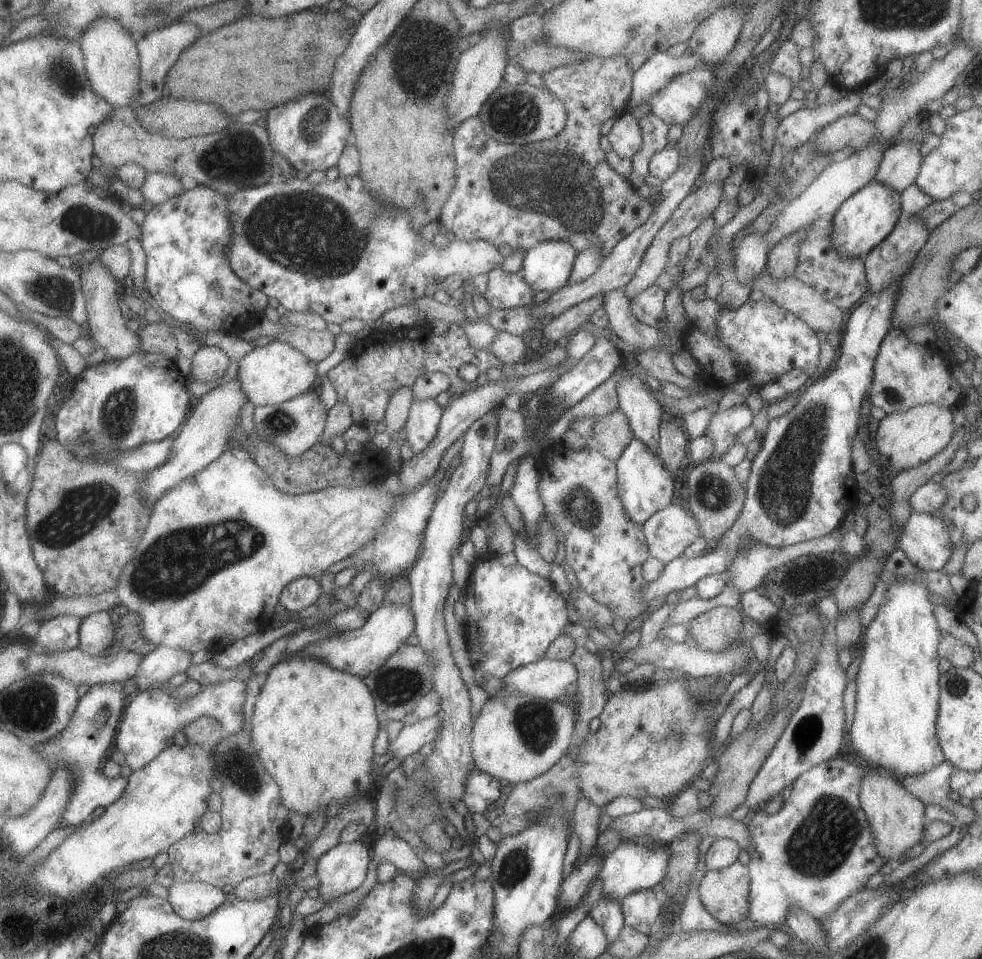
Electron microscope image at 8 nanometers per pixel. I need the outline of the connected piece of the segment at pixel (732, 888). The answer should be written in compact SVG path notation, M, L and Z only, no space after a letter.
M738 860L718 871L705 871L698 882L697 890L703 908L723 925L739 922L748 916L748 892L750 878L748 865L743 866Z

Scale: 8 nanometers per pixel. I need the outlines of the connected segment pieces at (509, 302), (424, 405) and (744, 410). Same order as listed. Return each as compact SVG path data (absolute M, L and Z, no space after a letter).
M496 266L488 273L484 298L491 309L508 309L531 304L533 292L520 273L504 273Z
M433 399L412 400L404 430L413 455L421 452L435 438L441 413L442 409Z
M735 405L712 414L703 435L712 440L714 458L721 457L734 443L735 434L751 425L751 417L749 407Z

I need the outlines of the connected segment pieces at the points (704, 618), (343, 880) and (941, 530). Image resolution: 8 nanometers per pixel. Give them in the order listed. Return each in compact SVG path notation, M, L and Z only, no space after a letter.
M715 607L686 623L688 633L702 651L721 651L738 635L743 617L735 607Z
M360 841L338 842L316 862L318 892L325 900L355 890L365 878L369 852Z
M938 510L933 513L912 512L907 522L902 526L897 548L901 549L913 566L924 570L941 570L952 551L947 529L938 516Z

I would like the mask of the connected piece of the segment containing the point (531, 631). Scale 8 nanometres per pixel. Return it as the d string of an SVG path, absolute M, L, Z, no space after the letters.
M487 553L476 556L472 566L472 574L465 590L464 608L467 618L463 624L463 631L474 681L480 686L479 681L483 676L484 680L488 675L499 679L507 671L545 658L547 647L563 632L568 616L564 598L555 590L549 579L528 572L518 563L503 567L497 562L496 557Z

